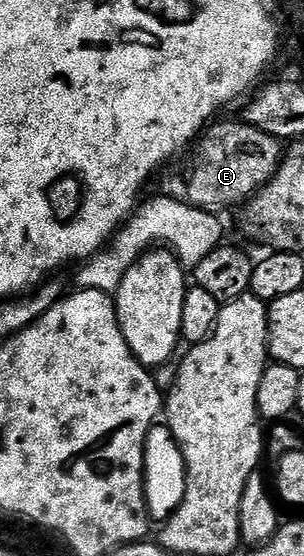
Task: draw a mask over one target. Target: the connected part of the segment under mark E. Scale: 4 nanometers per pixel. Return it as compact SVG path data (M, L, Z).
M214 123L198 143L197 180L187 182L181 176L169 176L159 188L160 195L221 214L224 213L223 210L233 208L236 204L244 205L276 175L283 161L282 141L259 130L253 124L221 123Z

